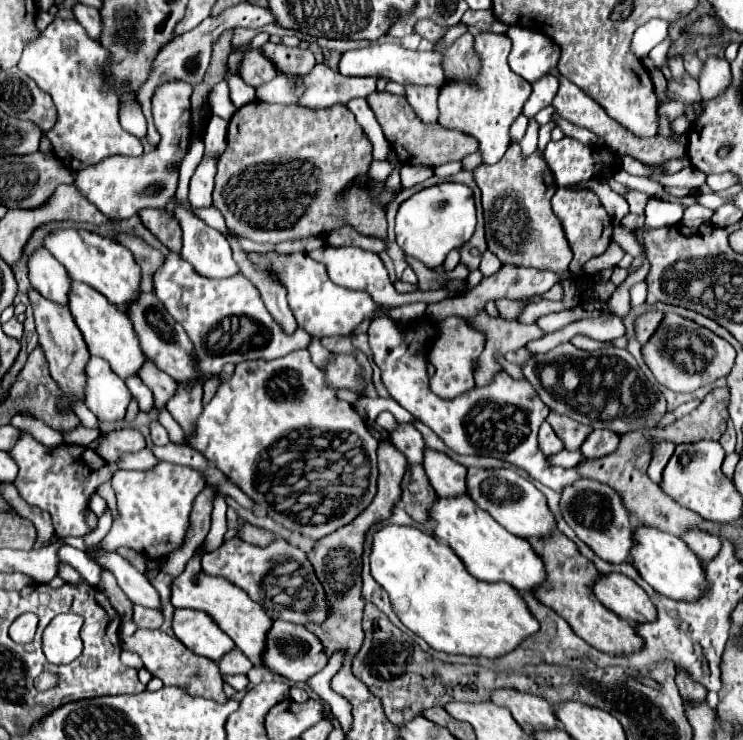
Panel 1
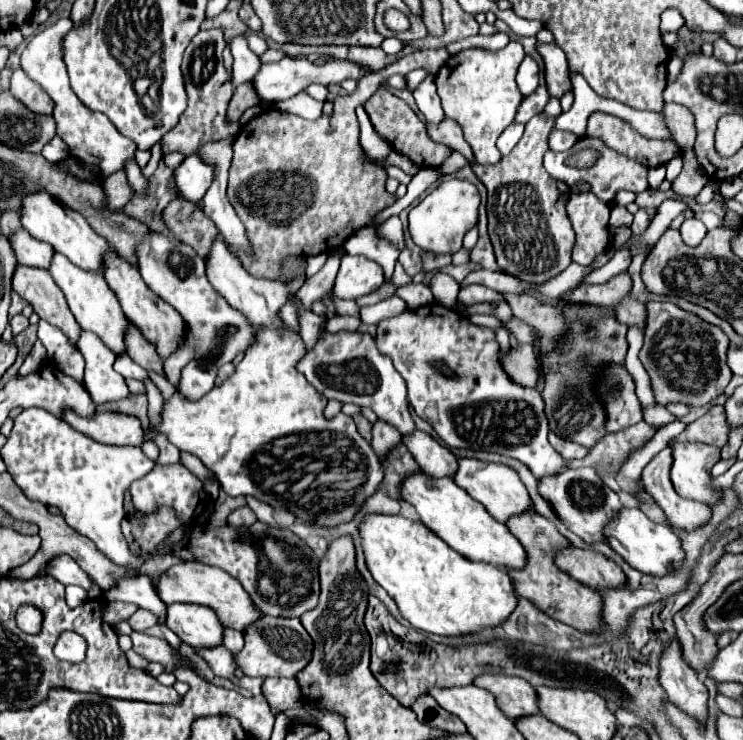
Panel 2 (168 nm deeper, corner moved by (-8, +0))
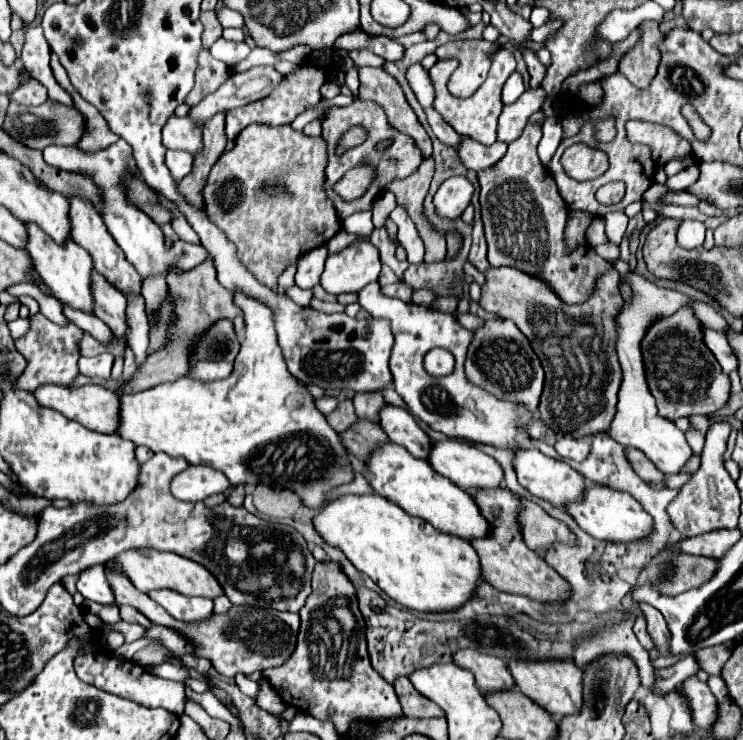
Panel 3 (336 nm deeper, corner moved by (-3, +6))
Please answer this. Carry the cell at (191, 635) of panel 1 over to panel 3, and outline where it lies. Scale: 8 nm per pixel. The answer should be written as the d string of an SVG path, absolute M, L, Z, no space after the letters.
M153 590L147 592L147 596L163 606L175 620L183 622L207 620L207 616L213 612L213 600L209 598L189 598L175 590Z

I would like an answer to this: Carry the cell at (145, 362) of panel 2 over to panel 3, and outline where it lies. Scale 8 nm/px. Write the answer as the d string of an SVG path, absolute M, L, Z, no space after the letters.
M91 272L91 294L95 298L93 314L101 318L117 338L125 340L125 306L127 300L113 284L109 284L99 272Z

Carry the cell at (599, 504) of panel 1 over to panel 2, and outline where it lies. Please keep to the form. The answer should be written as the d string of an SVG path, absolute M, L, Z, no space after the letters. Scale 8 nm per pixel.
M568 468L564 470L564 474L558 474L556 478L544 478L538 490L552 504L554 512L564 522L564 526L570 532L578 534L590 546L598 542L608 542L604 536L604 526L610 518L614 518L614 514L620 514L620 510L624 508L618 494L598 478L594 468Z

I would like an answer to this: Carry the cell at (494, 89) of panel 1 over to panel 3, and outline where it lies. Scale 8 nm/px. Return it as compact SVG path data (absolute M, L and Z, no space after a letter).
M499 48L497 54L493 56L493 62L491 62L491 70L489 70L489 76L487 80L483 82L483 86L471 96L471 98L455 98L451 96L451 92L447 90L447 82L451 78L451 74L455 72L457 68L457 60L439 60L431 70L429 70L429 76L435 84L435 92L437 92L437 98L435 98L435 110L443 116L443 120L455 128L455 132L463 134L463 136L471 136L473 140L481 142L481 144L493 144L497 140L497 118L501 114L501 88L503 84L507 82L507 78L511 76L511 72L515 72L515 58L513 58L513 52L507 50L507 48Z

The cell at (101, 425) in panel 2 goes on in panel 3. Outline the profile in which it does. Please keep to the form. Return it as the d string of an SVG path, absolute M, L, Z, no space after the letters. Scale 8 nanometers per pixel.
M43 384L33 392L33 396L43 408L55 410L55 412L63 414L65 418L79 422L87 430L103 432L103 434L115 432L115 424L117 424L117 418L119 418L119 396L113 390L107 390L107 388L95 386L95 384L85 384L81 388Z

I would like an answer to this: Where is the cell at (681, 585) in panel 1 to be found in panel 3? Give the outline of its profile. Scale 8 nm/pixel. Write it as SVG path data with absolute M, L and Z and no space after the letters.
M599 484L587 486L577 500L565 502L565 510L573 516L573 520L579 524L579 528L583 528L587 534L591 534L597 540L631 542L635 538L645 536L651 530L651 516L647 512L643 512L643 508L637 500L633 500L631 496L627 496L619 490L599 486Z

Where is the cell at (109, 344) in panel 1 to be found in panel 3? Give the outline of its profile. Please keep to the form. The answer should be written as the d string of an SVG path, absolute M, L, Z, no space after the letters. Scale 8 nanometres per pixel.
M29 222L27 224L25 252L29 254L35 272L41 276L41 280L49 288L53 288L55 296L63 304L69 304L69 306L79 308L79 310L87 310L89 314L93 312L93 296L91 296L91 288L89 288L89 280L91 280L89 276L91 276L93 264L91 264L91 256L83 248L79 248L73 240L65 240L65 244L57 244L37 224Z

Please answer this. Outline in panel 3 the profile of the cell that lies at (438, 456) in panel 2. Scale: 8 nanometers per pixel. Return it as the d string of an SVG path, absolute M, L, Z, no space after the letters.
M385 404L379 412L379 426L391 442L407 448L415 458L427 458L431 440L417 426L411 412L407 412L405 408L397 408L393 404Z

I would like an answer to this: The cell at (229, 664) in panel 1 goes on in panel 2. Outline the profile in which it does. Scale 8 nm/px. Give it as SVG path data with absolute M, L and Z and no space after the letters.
M224 628L224 646L232 652L232 654L238 654L244 646L244 636L236 630L228 630Z

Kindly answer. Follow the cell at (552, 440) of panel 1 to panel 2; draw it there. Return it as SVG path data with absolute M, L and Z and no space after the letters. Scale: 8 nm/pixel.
M554 432L548 434L548 440L552 444L552 448L564 458L564 460L574 460L574 458L584 458L588 454L588 448L580 446L580 444L574 444L574 442L568 442L568 440L562 440L558 438Z

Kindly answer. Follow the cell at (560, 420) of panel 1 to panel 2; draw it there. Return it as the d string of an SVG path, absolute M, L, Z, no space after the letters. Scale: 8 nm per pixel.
M616 318L598 320L594 326L578 322L570 324L570 334L564 338L564 342L558 344L556 350L544 358L548 376L542 390L542 398L546 402L550 430L556 436L582 444L586 448L592 448L600 438L606 436L604 410L592 396L594 372L604 362L622 362L626 350L628 350L626 326L620 326Z

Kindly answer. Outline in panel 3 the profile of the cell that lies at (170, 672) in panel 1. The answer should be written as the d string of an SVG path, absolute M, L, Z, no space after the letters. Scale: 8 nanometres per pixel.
M119 620L117 624L109 624L107 630L121 632L121 634L125 636L125 642L135 642L135 640L139 640L139 638L143 636L143 632L145 632L143 626L139 626L139 624L127 624L127 622L123 622L123 620Z

